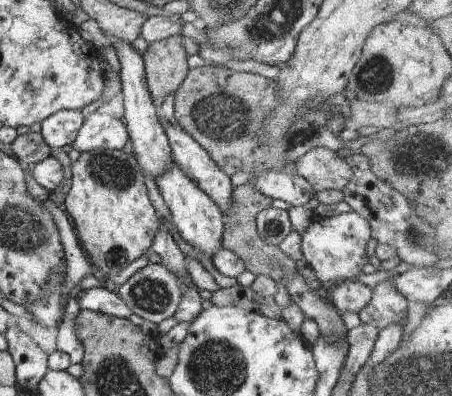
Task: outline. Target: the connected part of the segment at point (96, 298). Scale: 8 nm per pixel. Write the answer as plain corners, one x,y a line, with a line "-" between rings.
105,284
81,290
76,298
82,309
90,309
119,319
129,319
133,313
117,290

